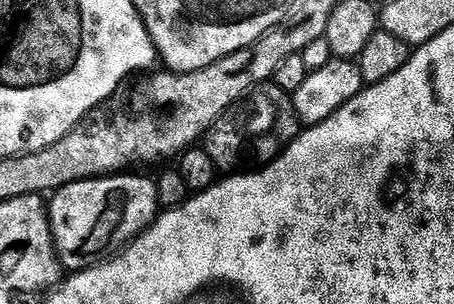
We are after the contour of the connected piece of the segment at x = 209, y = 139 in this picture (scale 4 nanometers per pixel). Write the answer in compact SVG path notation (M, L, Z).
M280 90L274 93L274 96L253 94L238 100L207 129L203 147L207 154L211 154L211 162L215 162L218 173L241 174L271 164L302 131L290 93Z

